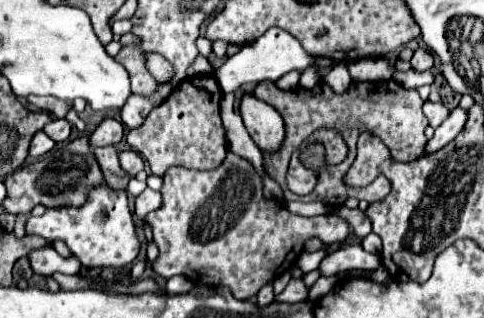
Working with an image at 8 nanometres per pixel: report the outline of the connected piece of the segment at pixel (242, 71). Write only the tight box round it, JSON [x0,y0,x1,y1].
[214,28,314,92]

